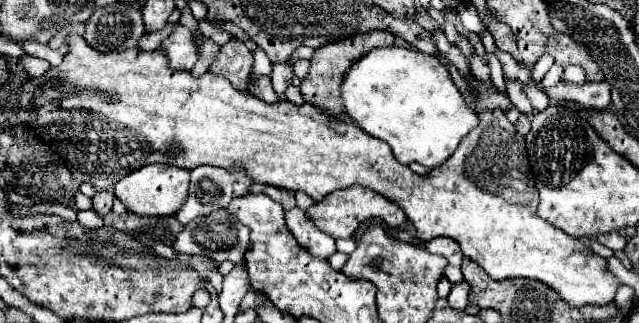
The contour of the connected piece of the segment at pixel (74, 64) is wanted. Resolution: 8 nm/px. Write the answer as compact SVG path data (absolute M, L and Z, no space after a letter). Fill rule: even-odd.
M70 35L66 43L70 45L70 51L62 65L48 69L46 75L38 79L30 77L26 81L20 91L18 117L40 137L40 141L48 143L50 149L64 159L74 179L90 183L96 191L112 189L122 177L144 165L174 161L176 167L182 169L194 169L198 165L234 169L240 165L256 183L288 191L304 191L314 201L322 201L332 191L358 183L404 209L408 219L414 223L420 241L430 241L434 237L454 239L462 253L474 259L494 281L534 279L554 289L562 301L572 307L604 307L614 301L614 295L622 285L608 269L604 257L538 217L536 211L540 201L530 173L524 137L516 133L516 127L506 119L502 109L480 111L480 125L462 139L456 153L444 165L422 177L408 165L398 163L384 141L368 135L350 121L332 121L308 103L294 105L288 99L266 103L248 91L234 89L224 75L206 71L204 75L194 77L190 71L172 69L162 49L98 53L96 49L90 49L80 35ZM174 141L176 153L168 155Z

